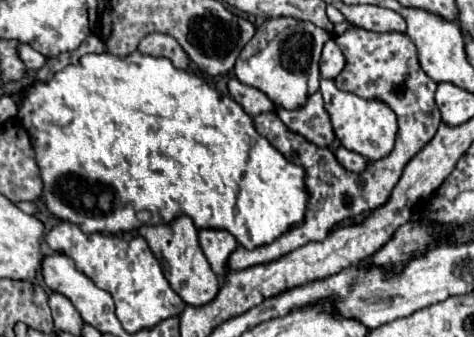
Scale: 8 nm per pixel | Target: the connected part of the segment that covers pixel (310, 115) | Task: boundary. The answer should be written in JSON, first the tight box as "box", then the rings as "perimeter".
{"box":[276,91,336,147],"perimeter":[[[318,91],[312,97],[308,97],[306,107],[296,109],[296,111],[278,107],[276,115],[286,123],[288,129],[304,135],[310,143],[318,147],[330,147],[336,141],[336,135],[328,119],[320,123],[320,109],[324,109],[324,99],[320,97],[320,91]]]}

